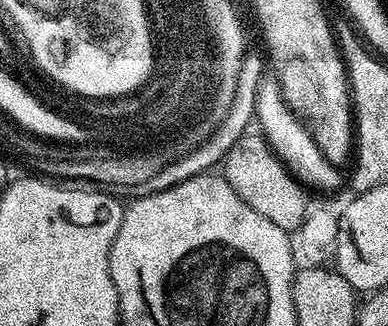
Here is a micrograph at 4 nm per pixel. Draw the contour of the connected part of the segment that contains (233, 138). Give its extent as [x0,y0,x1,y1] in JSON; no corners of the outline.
[150,51,266,192]

